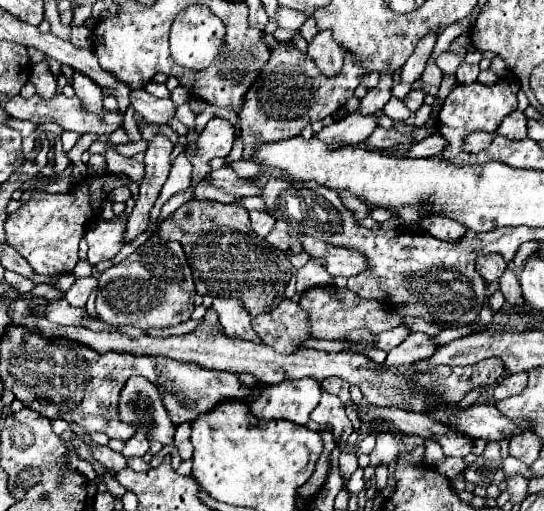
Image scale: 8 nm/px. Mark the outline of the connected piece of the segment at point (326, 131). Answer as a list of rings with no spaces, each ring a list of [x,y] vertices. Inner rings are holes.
[[[347,114],[339,122],[325,126],[319,132],[319,138],[329,144],[361,144],[377,128],[375,114]]]

